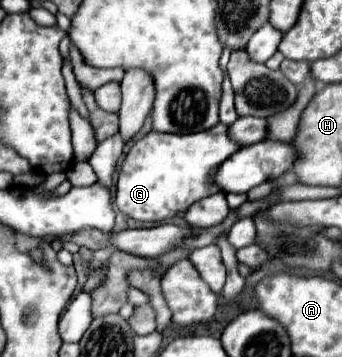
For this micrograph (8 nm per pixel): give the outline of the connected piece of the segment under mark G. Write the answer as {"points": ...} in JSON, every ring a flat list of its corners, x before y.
{"points":[[218,123,216,127,208,131,198,131,198,133,188,133,188,135,174,135,174,133,158,133,150,131,142,139,138,139,132,149,128,151,120,173,116,181,116,205,118,209,136,219,136,221,162,221,162,219,172,219,176,213,184,213,192,203,216,193,218,189,210,183,210,171,218,167,224,159,228,159,234,151,240,147,228,137,228,127]]}

